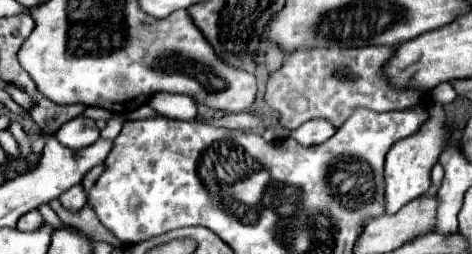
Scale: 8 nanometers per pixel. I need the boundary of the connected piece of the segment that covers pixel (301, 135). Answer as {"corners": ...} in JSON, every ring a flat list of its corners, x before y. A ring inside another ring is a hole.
{"corners":[[313,119,313,121,307,121,305,125,297,127,297,129,291,133,291,137,293,137,297,143,309,147,309,145,325,143,329,137,335,135,335,131,337,131,337,129,335,129,329,121,325,121,325,119]]}

